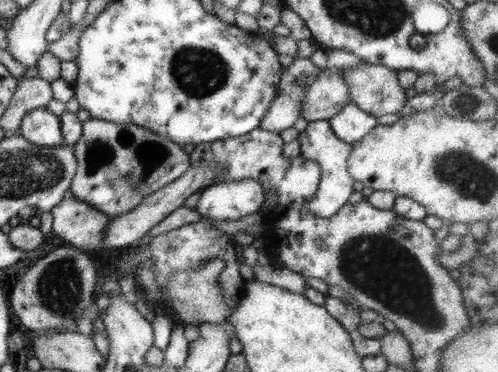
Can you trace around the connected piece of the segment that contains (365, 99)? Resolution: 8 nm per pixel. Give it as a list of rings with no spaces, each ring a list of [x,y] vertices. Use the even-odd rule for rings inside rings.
[[[361,62],[358,66],[347,67],[339,71],[349,87],[349,99],[359,109],[373,115],[375,118],[387,114],[397,114],[407,104],[406,89],[399,85],[398,72],[382,65]]]

